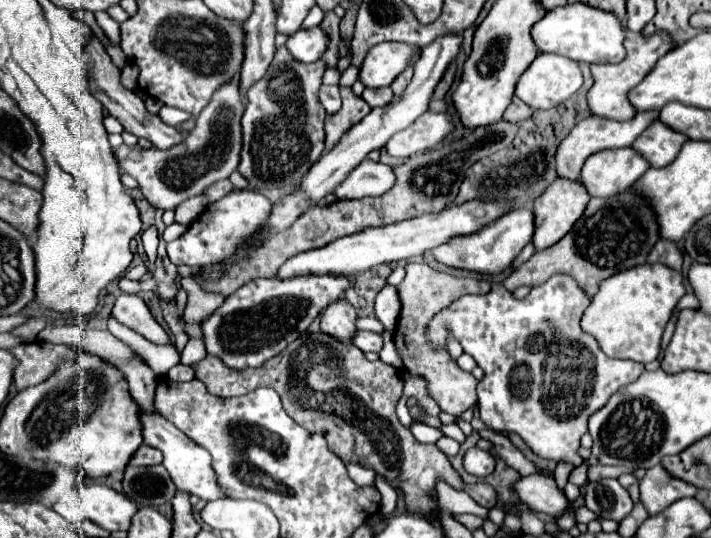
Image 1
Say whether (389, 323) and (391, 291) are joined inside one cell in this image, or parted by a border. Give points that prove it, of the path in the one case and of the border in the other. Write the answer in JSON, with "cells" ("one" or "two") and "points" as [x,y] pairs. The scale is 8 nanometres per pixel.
{"cells":"one","points":[[390,307]]}

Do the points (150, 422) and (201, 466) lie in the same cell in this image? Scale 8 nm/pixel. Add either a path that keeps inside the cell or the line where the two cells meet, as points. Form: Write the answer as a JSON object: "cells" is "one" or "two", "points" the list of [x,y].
{"cells":"one","points":[[176,445]]}

